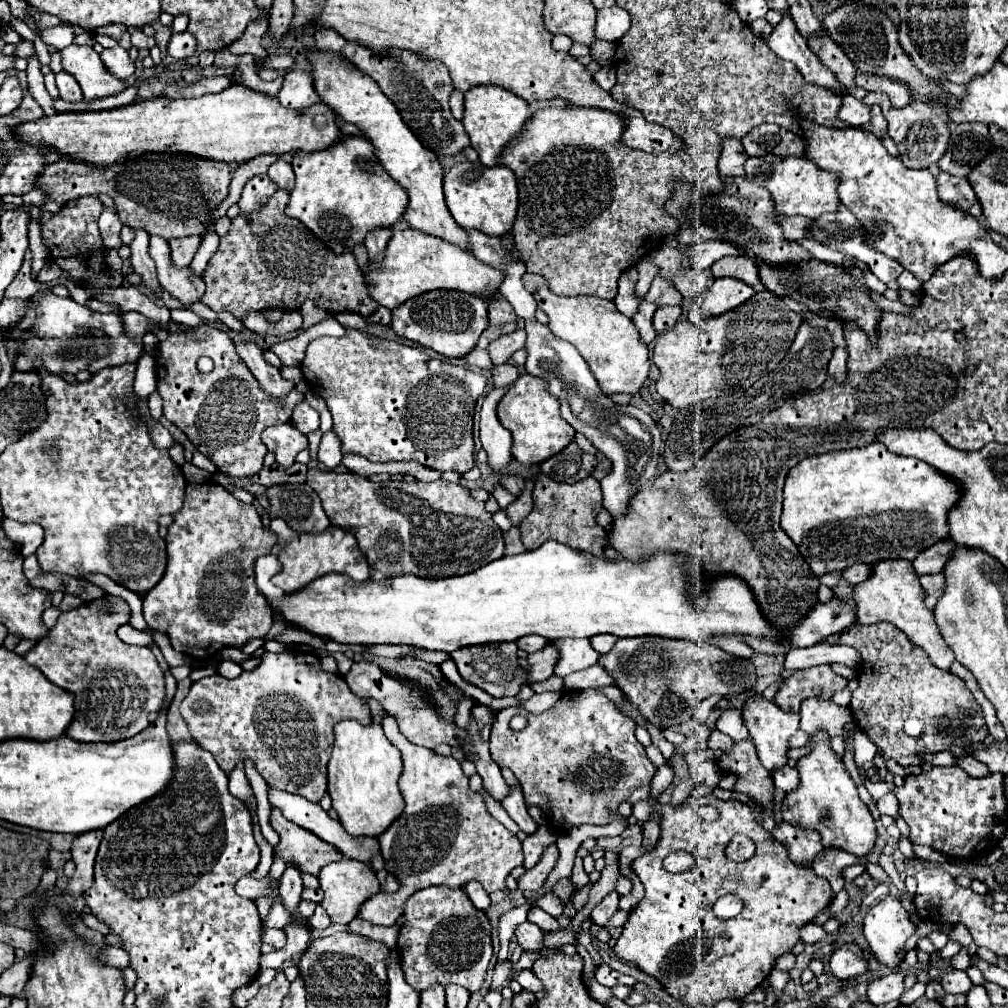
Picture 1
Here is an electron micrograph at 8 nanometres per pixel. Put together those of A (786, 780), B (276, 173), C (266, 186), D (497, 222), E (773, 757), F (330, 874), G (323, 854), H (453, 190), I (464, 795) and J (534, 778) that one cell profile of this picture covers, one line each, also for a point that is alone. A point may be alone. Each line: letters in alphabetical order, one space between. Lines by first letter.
A
B
C
D H
E
F
G
I
J

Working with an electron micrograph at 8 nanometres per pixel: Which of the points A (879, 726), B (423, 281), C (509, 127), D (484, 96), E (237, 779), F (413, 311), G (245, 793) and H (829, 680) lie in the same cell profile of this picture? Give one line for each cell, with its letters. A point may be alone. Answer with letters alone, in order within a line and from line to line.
A
B
C D
E G
F
H

